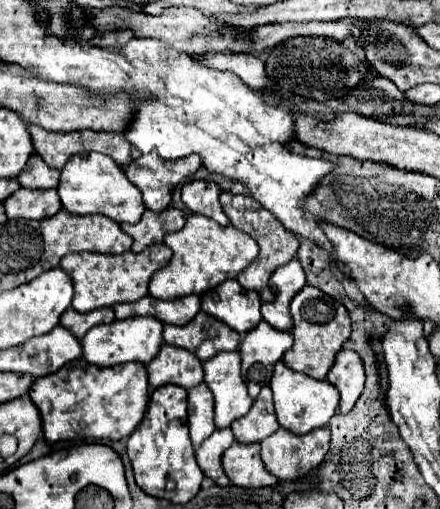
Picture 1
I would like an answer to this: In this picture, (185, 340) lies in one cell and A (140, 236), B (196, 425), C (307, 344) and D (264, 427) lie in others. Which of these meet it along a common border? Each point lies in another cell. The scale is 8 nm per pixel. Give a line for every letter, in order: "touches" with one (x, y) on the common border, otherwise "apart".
A: apart
B: apart
C: apart
D: apart

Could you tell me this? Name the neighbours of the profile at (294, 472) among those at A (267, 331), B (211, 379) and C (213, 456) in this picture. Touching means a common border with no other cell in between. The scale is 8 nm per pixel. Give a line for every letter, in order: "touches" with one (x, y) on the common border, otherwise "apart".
A: apart
B: apart
C: apart

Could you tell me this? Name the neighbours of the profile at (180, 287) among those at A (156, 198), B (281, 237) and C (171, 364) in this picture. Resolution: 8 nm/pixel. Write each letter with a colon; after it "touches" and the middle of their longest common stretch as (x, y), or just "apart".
A: apart
B: touches (253, 239)
C: apart

